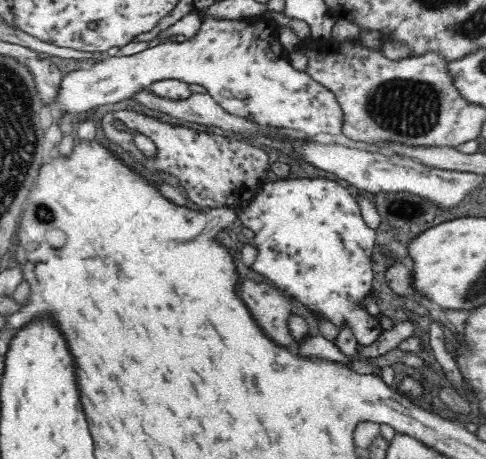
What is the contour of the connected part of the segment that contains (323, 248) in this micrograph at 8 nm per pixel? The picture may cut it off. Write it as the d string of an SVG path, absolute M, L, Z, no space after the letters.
M324 178L282 179L265 184L260 191L257 198L244 210L236 210L242 224L256 234L251 241L256 249L252 270L269 278L282 291L286 290L318 320L328 320L339 331L347 326L360 346L374 344L383 331L378 316L366 311L364 298L372 288L372 262L369 255L376 252L376 232L366 227L356 196L352 196L348 188Z

